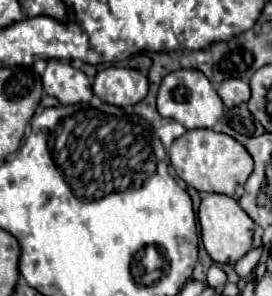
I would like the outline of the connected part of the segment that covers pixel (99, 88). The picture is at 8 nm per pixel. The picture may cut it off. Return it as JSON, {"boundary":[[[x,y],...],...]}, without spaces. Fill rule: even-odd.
{"boundary":[[[107,67],[97,73],[93,81],[93,93],[105,101],[113,103],[115,107],[137,105],[145,99],[149,89],[145,73],[137,69],[123,69],[123,67]]]}

